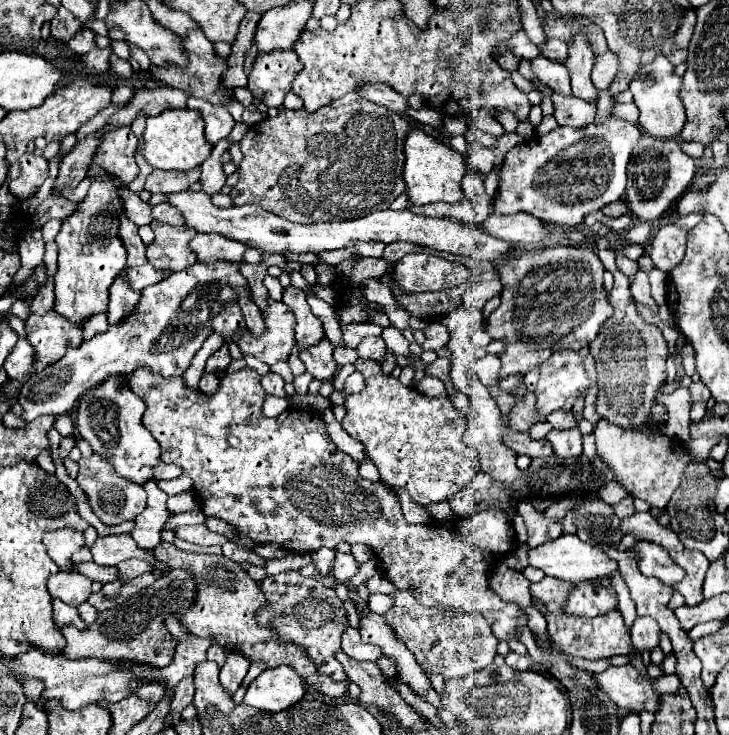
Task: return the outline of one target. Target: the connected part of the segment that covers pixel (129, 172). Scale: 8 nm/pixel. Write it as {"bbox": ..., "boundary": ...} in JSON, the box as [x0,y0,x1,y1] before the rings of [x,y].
{"bbox":[95,128,139,184],"boundary":[[[117,128],[103,136],[103,144],[95,154],[95,164],[105,172],[117,176],[121,182],[131,184],[139,176],[139,166],[133,158],[137,138],[131,128]]]}

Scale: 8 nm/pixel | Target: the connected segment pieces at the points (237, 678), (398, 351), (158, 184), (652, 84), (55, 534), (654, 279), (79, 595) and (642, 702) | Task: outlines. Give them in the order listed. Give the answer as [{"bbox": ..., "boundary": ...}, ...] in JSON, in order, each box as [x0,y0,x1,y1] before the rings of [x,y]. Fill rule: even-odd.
[{"bbox":[221,648,251,694],"boundary":[[[223,648],[225,652],[225,664],[221,666],[221,684],[229,694],[235,694],[235,690],[239,688],[239,684],[243,682],[249,666],[251,666],[251,658],[247,658],[243,652],[233,650],[233,648]]]},{"bbox":[381,326,415,356],"boundary":[[[393,326],[384,328],[381,337],[386,344],[386,348],[395,353],[395,355],[415,356],[409,349],[409,342],[402,333]]]},{"bbox":[145,168,201,194],"boundary":[[[193,168],[189,172],[163,172],[163,170],[153,170],[147,180],[145,180],[145,190],[155,194],[155,192],[163,192],[163,194],[173,194],[173,192],[183,192],[187,190],[191,184],[199,182],[201,176],[201,168]]]},{"bbox":[629,54,687,138],"boundary":[[[659,54],[653,64],[647,64],[639,70],[639,74],[633,78],[629,90],[633,92],[635,104],[641,112],[639,124],[641,124],[645,134],[655,136],[655,138],[675,138],[675,136],[679,136],[679,132],[683,130],[683,124],[687,120],[683,102],[679,98],[681,78],[673,72],[673,64],[663,54]]]},{"bbox":[43,528,85,570],"boundary":[[[61,528],[61,530],[47,530],[43,534],[43,544],[47,546],[47,552],[55,560],[55,564],[61,570],[69,570],[71,554],[77,552],[81,546],[85,546],[85,540],[83,532],[77,532],[73,528]]]},{"bbox":[649,270,667,304],"boundary":[[[651,270],[649,282],[651,282],[651,294],[655,302],[665,304],[667,302],[667,274],[661,270]]]},{"bbox":[47,572,91,606],"boundary":[[[57,572],[47,582],[49,594],[69,606],[83,604],[91,594],[91,580],[77,572]]]},{"bbox":[595,666,661,714],"boundary":[[[611,666],[605,672],[595,674],[595,680],[619,708],[637,714],[643,710],[655,714],[659,710],[661,694],[653,690],[653,680],[641,676],[633,666]]]}]

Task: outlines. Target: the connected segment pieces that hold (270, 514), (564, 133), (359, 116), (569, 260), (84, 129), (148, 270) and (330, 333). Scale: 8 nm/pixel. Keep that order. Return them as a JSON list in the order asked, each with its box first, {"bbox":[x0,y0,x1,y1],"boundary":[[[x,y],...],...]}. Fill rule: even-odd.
[{"bbox":[129,368,523,640],"boundary":[[[139,368],[135,374],[129,376],[129,388],[145,400],[147,404],[147,410],[143,414],[143,426],[155,436],[155,440],[159,442],[159,446],[163,448],[163,462],[167,464],[179,464],[183,468],[183,474],[185,476],[191,476],[193,478],[194,491],[199,498],[201,498],[201,504],[203,504],[203,514],[205,516],[217,516],[221,520],[225,520],[227,524],[235,526],[239,532],[243,532],[245,536],[249,536],[251,540],[255,540],[257,544],[277,544],[285,550],[295,550],[295,552],[313,552],[315,548],[321,548],[321,546],[329,546],[329,548],[335,548],[339,542],[347,542],[347,544],[367,544],[375,558],[381,562],[383,566],[383,574],[389,582],[395,584],[395,588],[399,590],[413,590],[415,592],[415,598],[419,598],[419,602],[423,606],[433,606],[433,608],[445,608],[449,612],[479,612],[485,616],[485,620],[489,622],[489,626],[493,628],[497,640],[509,640],[509,638],[515,638],[515,624],[517,624],[517,612],[523,612],[517,604],[507,604],[503,602],[491,588],[489,588],[489,582],[487,582],[487,570],[489,566],[493,564],[493,560],[497,560],[499,556],[503,556],[503,552],[509,552],[515,544],[515,530],[511,526],[511,518],[507,512],[499,510],[499,508],[493,508],[493,510],[481,510],[469,518],[463,518],[463,520],[457,520],[457,522],[443,522],[441,526],[437,524],[407,524],[405,518],[403,518],[403,512],[401,512],[401,506],[399,506],[399,498],[395,492],[391,492],[387,486],[383,486],[381,482],[369,482],[369,480],[363,480],[359,476],[359,464],[337,450],[337,446],[329,440],[327,432],[325,432],[325,422],[323,418],[317,418],[313,416],[311,412],[305,412],[305,410],[287,410],[275,418],[267,418],[263,416],[263,400],[265,400],[265,394],[263,394],[263,388],[261,388],[261,376],[251,370],[251,368],[243,368],[239,372],[229,372],[229,374],[223,374],[221,380],[219,380],[219,390],[215,394],[203,394],[201,390],[195,390],[195,388],[189,388],[185,386],[183,378],[175,378],[175,380],[163,380],[161,376],[155,376],[149,368]]]},{"bbox":[491,86,643,226],"boundary":[[[611,86],[608,91],[612,106],[605,124],[589,124],[587,128],[559,126],[549,134],[525,140],[507,152],[505,166],[501,168],[501,182],[491,202],[491,214],[507,216],[527,212],[549,224],[579,226],[587,214],[601,210],[625,194],[629,156],[643,134],[635,124],[613,118],[612,110],[618,102]],[[563,148],[577,148],[577,158],[573,156],[557,162],[557,154]]]},{"bbox":[231,92,409,224],"boundary":[[[355,92],[319,108],[319,112],[281,110],[279,116],[265,118],[251,126],[241,140],[243,160],[239,164],[239,182],[231,188],[231,202],[233,206],[257,204],[267,212],[299,224],[355,220],[375,210],[387,210],[389,204],[405,192],[403,142],[407,134],[409,122],[405,116],[361,100]]]},{"bbox":[487,246,613,378],"boundary":[[[555,246],[535,252],[523,252],[519,256],[509,256],[507,260],[497,262],[497,272],[501,280],[501,304],[487,318],[487,332],[493,340],[505,342],[505,350],[497,354],[503,362],[501,378],[511,374],[525,374],[535,366],[541,366],[557,350],[581,350],[597,334],[603,322],[613,314],[613,308],[607,302],[607,292],[603,288],[603,264],[599,256],[587,246]]]},{"bbox":[77,104,125,140],"boundary":[[[119,104],[119,106],[107,106],[107,108],[103,108],[99,114],[95,114],[89,122],[85,122],[79,130],[77,130],[77,136],[79,136],[79,140],[81,138],[85,138],[89,132],[95,132],[97,128],[101,128],[101,126],[105,126],[107,122],[109,122],[109,118],[111,118],[111,114],[115,114],[117,110],[121,110],[125,104]]]},{"bbox":[125,262,165,292],"boundary":[[[149,262],[139,268],[125,268],[125,280],[129,280],[131,288],[135,288],[137,292],[141,292],[143,288],[147,288],[151,284],[157,284],[163,278],[165,278],[165,274],[157,272]]]},{"bbox":[307,294,339,348],"boundary":[[[309,294],[307,296],[307,302],[311,306],[311,312],[321,318],[323,322],[323,328],[325,328],[325,336],[331,338],[331,344],[335,344],[335,348],[339,346],[339,320],[337,320],[337,314],[335,314],[335,308],[329,306],[327,302],[319,300],[317,296]]]}]

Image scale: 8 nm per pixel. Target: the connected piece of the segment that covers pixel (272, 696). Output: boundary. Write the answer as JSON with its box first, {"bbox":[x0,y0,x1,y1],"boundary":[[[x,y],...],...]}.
{"bbox":[245,666,305,712],"boundary":[[[291,666],[267,668],[247,688],[245,702],[265,712],[281,712],[305,696],[301,676]]]}

